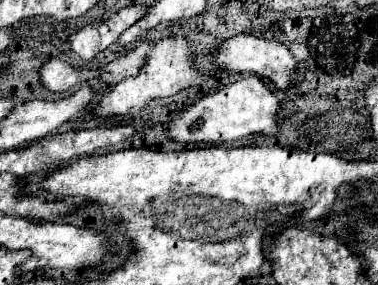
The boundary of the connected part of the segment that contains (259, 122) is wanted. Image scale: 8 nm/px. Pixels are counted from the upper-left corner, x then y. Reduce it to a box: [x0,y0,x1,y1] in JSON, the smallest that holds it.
[169,77,281,143]

